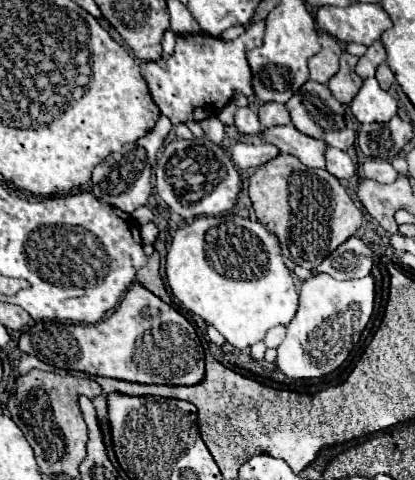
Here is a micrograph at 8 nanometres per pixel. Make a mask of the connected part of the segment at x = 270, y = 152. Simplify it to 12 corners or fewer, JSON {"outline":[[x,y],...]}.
{"outline":[[233,144],[237,168],[257,168],[279,154],[277,146]]}

